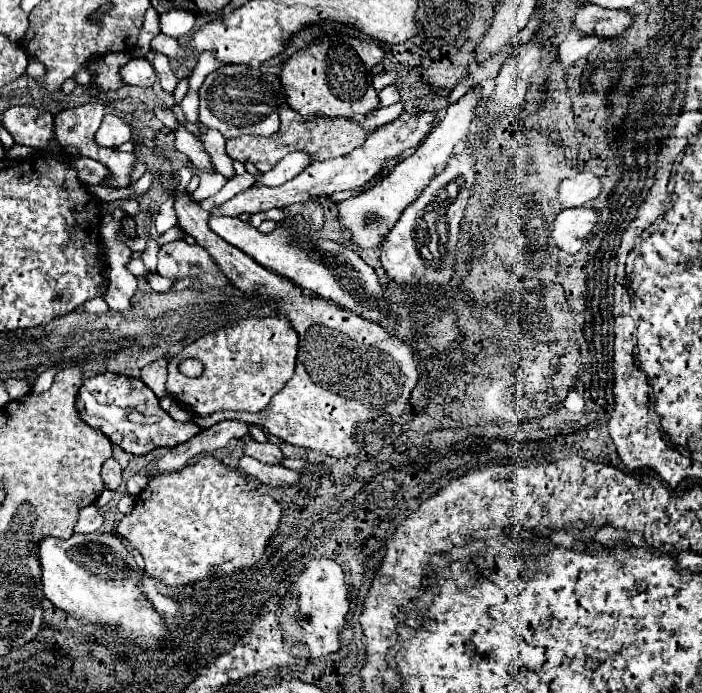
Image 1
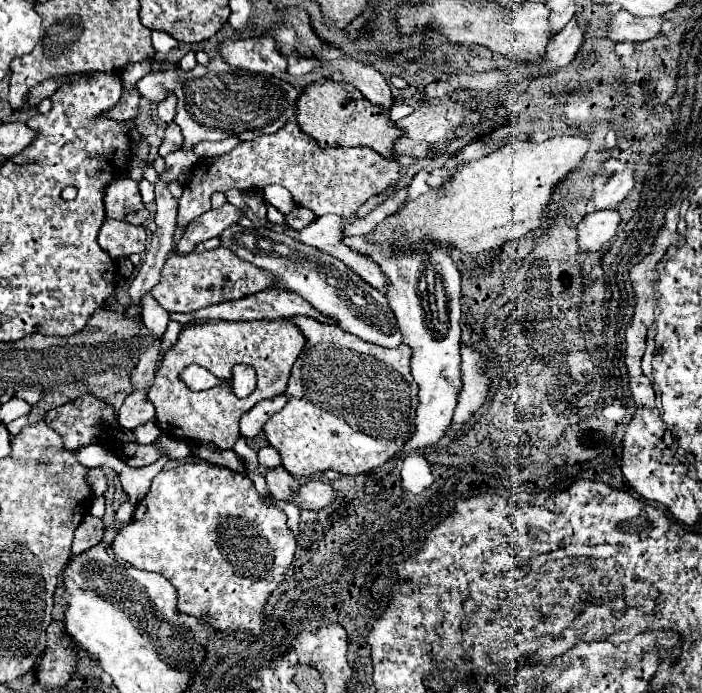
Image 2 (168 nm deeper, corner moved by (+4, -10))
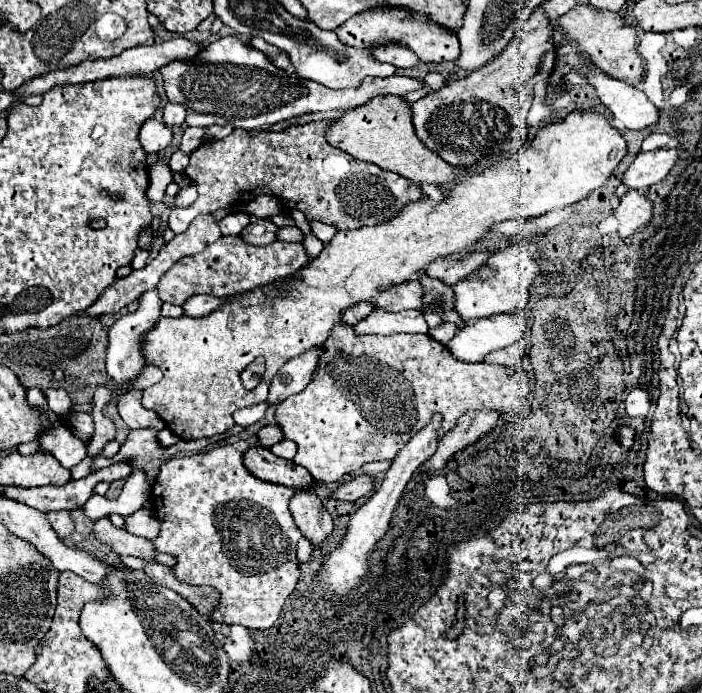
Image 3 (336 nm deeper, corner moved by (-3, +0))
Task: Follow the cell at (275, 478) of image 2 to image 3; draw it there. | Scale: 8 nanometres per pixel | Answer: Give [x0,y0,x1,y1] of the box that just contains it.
[289,490,333,546]

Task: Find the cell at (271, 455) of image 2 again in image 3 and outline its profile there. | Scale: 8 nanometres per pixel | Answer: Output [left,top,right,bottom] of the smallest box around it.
[271,440,297,460]

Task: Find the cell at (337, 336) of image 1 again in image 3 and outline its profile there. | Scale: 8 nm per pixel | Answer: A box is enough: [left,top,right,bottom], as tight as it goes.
[275,324,529,484]

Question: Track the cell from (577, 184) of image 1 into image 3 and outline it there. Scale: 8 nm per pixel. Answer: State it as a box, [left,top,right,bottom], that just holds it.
[623,148,679,190]

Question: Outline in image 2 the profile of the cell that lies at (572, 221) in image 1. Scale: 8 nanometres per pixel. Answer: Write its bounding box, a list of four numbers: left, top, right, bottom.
[576,208,620,252]

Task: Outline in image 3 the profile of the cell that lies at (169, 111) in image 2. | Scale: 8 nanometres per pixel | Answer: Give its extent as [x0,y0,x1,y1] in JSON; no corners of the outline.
[163,104,185,126]

